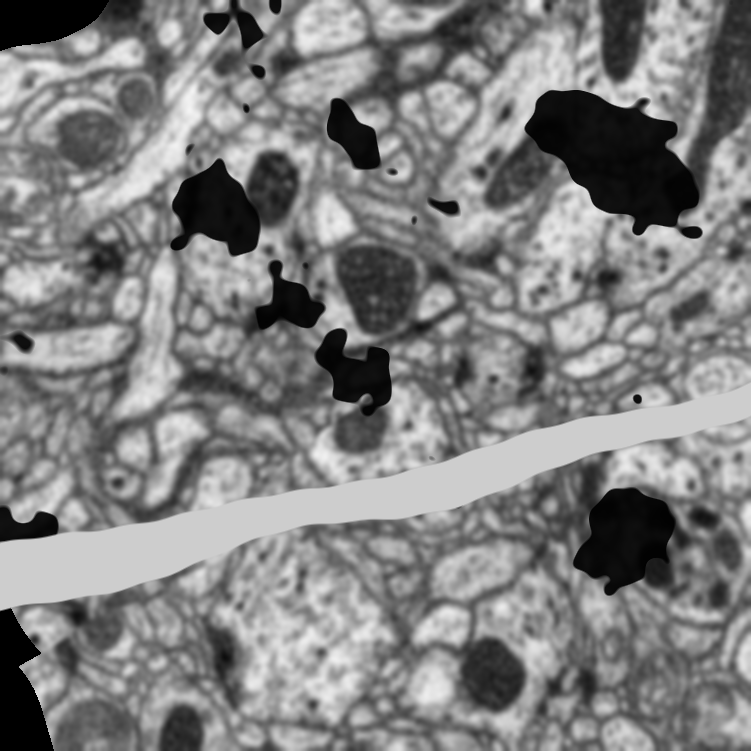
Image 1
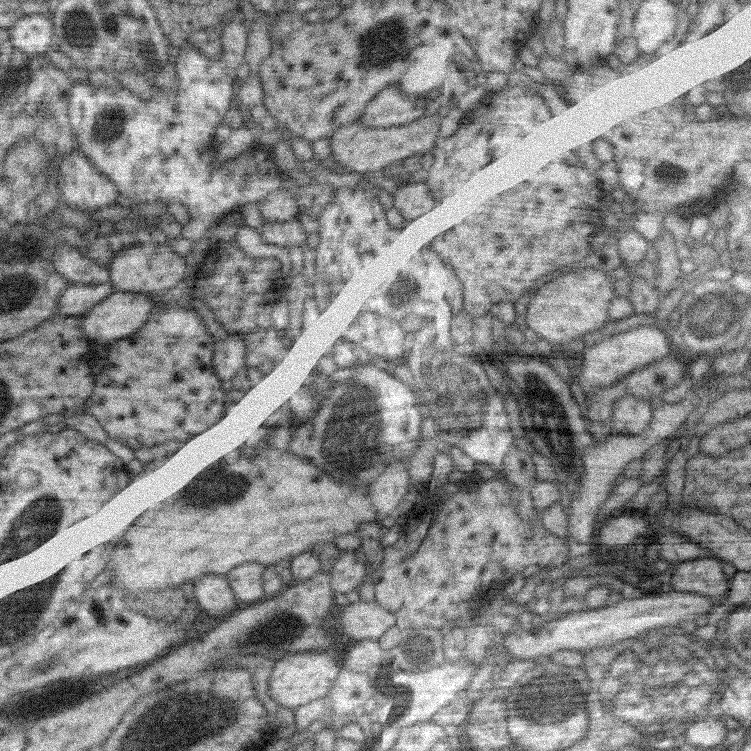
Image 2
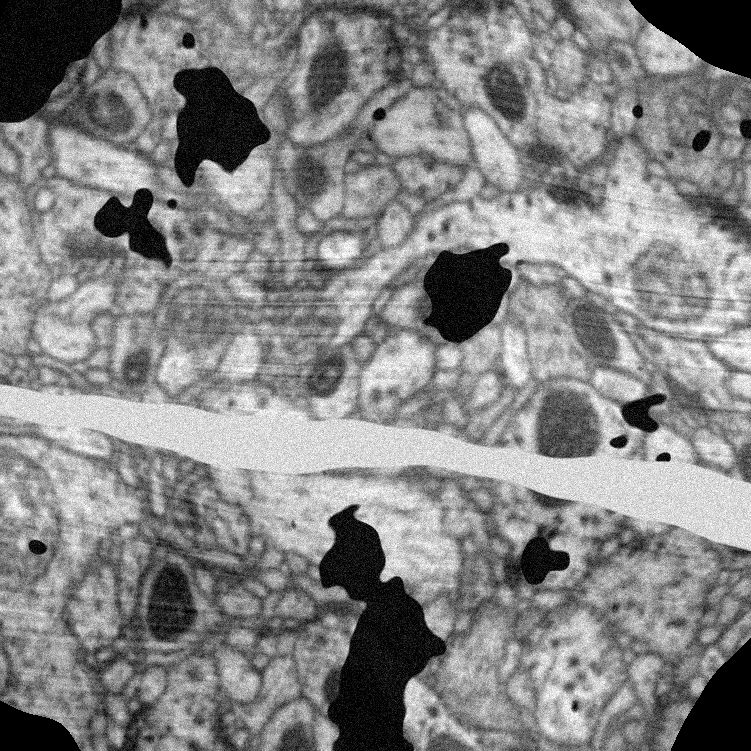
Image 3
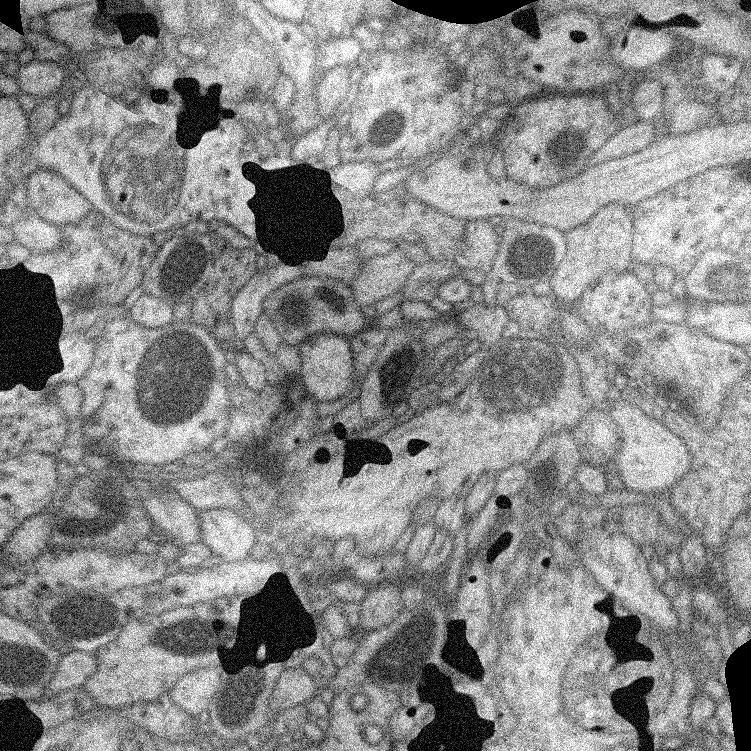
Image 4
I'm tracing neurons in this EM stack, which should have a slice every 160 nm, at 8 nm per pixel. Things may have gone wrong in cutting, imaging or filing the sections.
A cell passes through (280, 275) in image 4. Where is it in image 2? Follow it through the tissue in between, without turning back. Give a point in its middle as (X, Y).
(230, 356)

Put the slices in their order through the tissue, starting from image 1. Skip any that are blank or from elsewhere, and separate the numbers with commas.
1, 2, 3, 4

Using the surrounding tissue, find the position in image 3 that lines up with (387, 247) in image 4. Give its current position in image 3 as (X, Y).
(402, 214)

